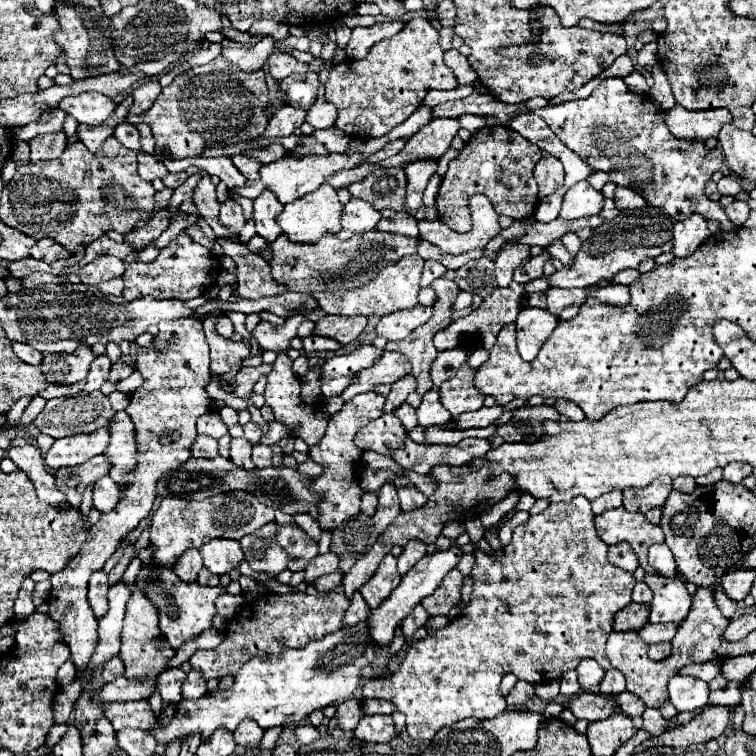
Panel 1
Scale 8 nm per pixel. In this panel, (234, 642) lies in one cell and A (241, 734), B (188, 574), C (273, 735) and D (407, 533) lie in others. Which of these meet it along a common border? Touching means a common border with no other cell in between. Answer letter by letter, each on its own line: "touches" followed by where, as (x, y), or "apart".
A: apart
B: apart
C: apart
D: touches (344, 594)

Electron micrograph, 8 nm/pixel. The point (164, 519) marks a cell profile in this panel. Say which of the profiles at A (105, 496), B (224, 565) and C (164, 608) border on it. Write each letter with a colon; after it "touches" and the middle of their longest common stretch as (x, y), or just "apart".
A: apart
B: touches (220, 538)
C: touches (162, 566)

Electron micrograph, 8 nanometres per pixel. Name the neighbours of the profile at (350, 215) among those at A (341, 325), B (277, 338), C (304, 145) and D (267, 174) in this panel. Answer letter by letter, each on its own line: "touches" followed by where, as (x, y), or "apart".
A: apart
B: apart
C: apart
D: apart

